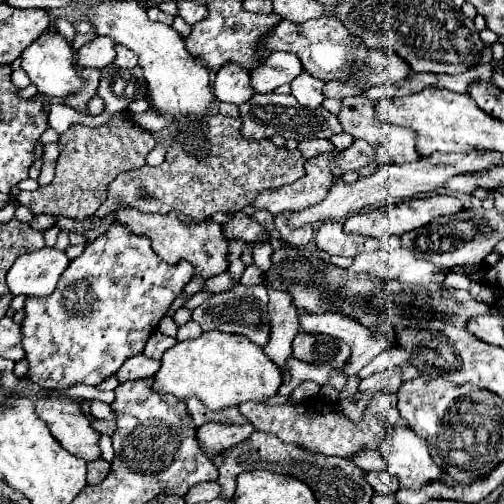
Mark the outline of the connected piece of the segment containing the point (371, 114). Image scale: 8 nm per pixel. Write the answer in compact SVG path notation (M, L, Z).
M348 96L348 98L342 98L338 120L344 126L344 132L348 132L354 138L364 138L368 144L372 144L372 148L376 150L378 164L390 164L390 162L404 164L404 162L414 162L418 158L412 130L400 128L400 126L392 126L388 122L380 122L376 118L374 104L368 98L364 98L364 96Z

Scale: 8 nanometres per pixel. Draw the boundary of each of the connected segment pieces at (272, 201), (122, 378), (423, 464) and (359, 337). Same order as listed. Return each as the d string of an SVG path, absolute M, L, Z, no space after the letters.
M324 152L310 160L306 160L306 176L300 180L282 186L280 190L264 190L256 202L252 202L256 208L264 208L272 214L284 212L284 210L304 210L324 200L334 178L334 164L340 152Z
M144 354L140 356L132 356L128 358L128 362L124 362L124 366L120 366L120 370L116 372L118 382L128 382L128 380L138 380L138 378L148 378L152 374L156 374L156 370L160 368L160 362L154 358L146 358Z
M392 428L380 444L380 452L388 462L388 470L398 476L402 488L416 488L442 476L442 470L432 462L428 442L410 428Z
M298 312L298 322L300 322L300 330L306 334L330 334L332 338L340 338L344 340L350 350L352 350L352 358L350 358L350 368L354 372L358 372L360 368L364 368L374 356L378 356L380 352L384 352L386 348L396 344L396 338L382 338L382 336L370 336L370 330L366 330L362 324L358 324L356 320L350 320L346 316L340 314L306 314L306 312Z

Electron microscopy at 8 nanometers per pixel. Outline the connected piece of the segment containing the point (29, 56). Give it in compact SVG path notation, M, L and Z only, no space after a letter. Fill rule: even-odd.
M42 34L32 46L28 46L22 52L22 68L30 76L32 84L36 84L38 92L50 98L66 98L70 94L82 92L86 86L86 80L76 74L74 52L60 34Z

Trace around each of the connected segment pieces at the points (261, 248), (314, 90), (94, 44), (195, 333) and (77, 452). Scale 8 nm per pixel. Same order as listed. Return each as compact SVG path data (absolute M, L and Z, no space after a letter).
M254 242L252 244L252 254L254 254L254 264L260 268L260 270L268 270L270 268L270 256L272 256L272 246L270 242Z
M302 72L298 78L294 78L294 82L290 86L292 86L292 96L298 100L300 106L318 108L324 102L324 94L322 94L324 82L306 72Z
M98 36L78 50L78 64L84 68L104 68L114 56L114 40L108 36Z
M188 320L184 326L178 328L178 340L188 340L188 338L198 338L202 334L202 328L194 322L194 320Z
M38 400L36 414L46 422L52 436L74 456L86 458L88 462L98 460L100 434L90 426L90 420L82 414L76 402L60 400Z

